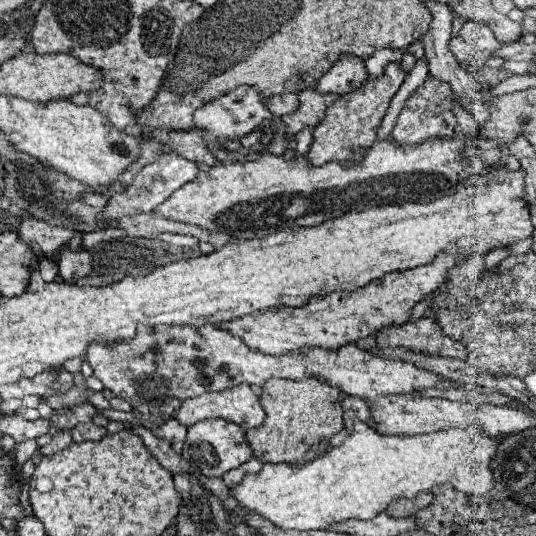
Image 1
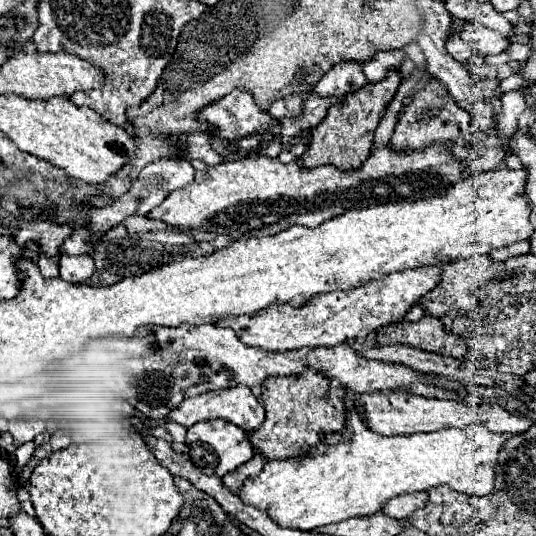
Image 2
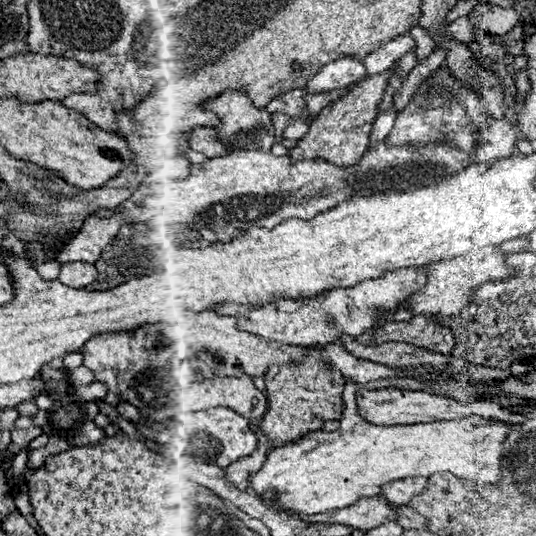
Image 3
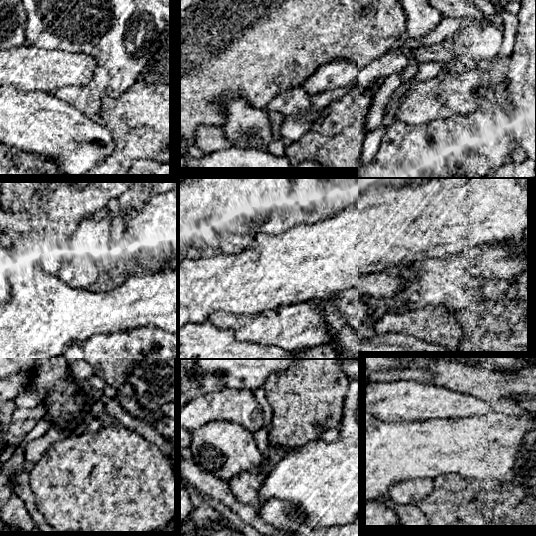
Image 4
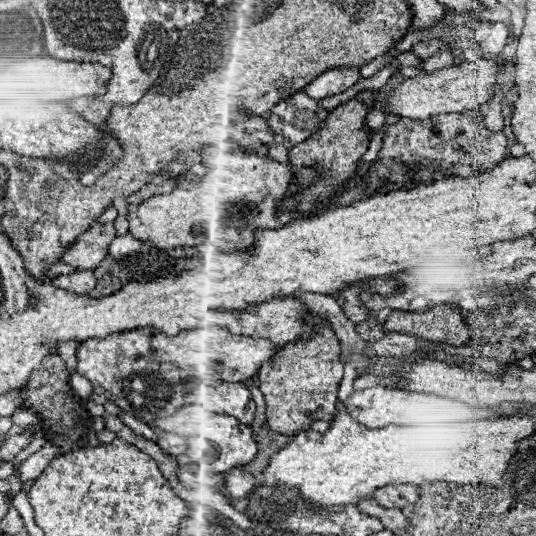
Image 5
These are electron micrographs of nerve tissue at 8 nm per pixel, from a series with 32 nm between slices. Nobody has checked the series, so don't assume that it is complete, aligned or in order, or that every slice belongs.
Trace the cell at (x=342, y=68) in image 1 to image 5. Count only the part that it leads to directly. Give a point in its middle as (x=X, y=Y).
(x=337, y=81)

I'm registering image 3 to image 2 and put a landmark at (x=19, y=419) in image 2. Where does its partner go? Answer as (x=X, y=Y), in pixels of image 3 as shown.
(x=18, y=422)

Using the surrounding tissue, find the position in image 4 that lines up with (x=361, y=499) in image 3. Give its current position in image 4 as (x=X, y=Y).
(x=370, y=502)

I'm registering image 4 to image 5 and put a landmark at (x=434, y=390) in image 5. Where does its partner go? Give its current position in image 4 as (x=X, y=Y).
(x=446, y=385)

